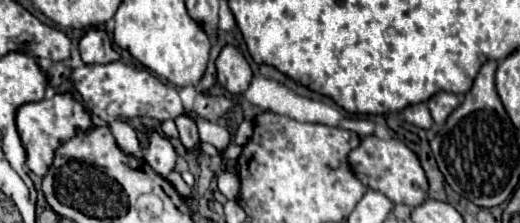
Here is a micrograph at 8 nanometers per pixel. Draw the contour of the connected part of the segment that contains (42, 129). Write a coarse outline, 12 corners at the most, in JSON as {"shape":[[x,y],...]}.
{"shape":[[70,94],[24,104],[16,126],[26,166],[44,176],[54,150],[90,116]]}

